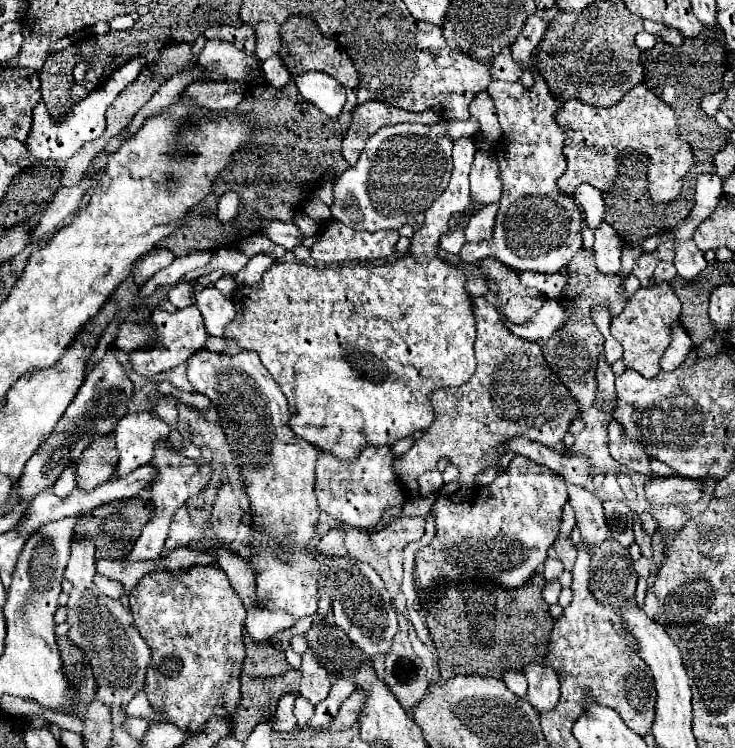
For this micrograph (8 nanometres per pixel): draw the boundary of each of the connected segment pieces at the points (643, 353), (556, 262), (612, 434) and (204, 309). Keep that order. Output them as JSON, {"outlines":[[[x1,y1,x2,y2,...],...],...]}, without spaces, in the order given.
{"outlines":[[[653,284,651,288,641,288,635,296,629,298,625,310,611,320,611,334,623,346,623,362,627,368,637,370,643,378,655,378,661,372,661,356,671,344,671,322,679,320,681,302,675,296,673,288,663,284]],[[535,58,531,62,533,76,535,76,535,86,527,90,521,82,491,82,487,88,487,94,493,98,499,124,503,128,503,136,495,142,493,152,499,162,499,174,503,180,503,196,499,200,499,214,495,220,495,230,493,238,485,242,467,242,461,250,463,262,477,262,489,256,499,258,505,266,523,272,541,272,541,274,555,274,561,268,569,264,569,260,577,254,577,250,583,246,583,236,581,236,581,208,577,206,573,196,563,194,557,188,557,178,565,172,567,160,563,156,563,142,565,142,565,132,555,124,553,114,561,108,561,102,555,100,553,92,549,90,547,82,535,68]],[[611,420,607,426,607,436,609,436,609,452,611,456,621,462,623,466,641,472,641,474,649,474,649,456,645,454,641,444,635,444,631,440,627,440,623,436,623,428,619,422]],[[207,286,201,292,195,292,197,308,203,314,205,328,211,336,223,336,223,328,233,320,235,306,231,298,223,296,215,286]]]}

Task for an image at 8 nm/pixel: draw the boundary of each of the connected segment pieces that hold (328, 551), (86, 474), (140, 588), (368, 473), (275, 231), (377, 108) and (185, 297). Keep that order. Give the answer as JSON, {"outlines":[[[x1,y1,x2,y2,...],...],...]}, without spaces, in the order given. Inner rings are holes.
{"outlines":[[[331,530,329,534,325,534,319,540,315,552,321,554,321,556,327,556,327,558,333,558,333,556,343,558,343,556,347,556,347,548,343,544,343,538,345,538,343,530]],[[113,432,95,438,79,456,79,460,75,460,77,488,91,492,99,484,107,482,117,466,117,460,119,460,119,452,115,448]],[[207,564,207,566,191,566,189,570,179,570,179,572,169,572,167,568,155,570,145,574,139,584,131,590,129,594,129,606,135,618,135,626,141,632,145,644,151,648,151,664,147,666,147,686,145,692,149,700,149,704,163,716,164,723,171,723,185,730,185,732,201,732,205,728,205,724,209,722,209,718,227,718,233,720,237,714,237,702,239,702,239,674,241,674,241,666,243,666,243,638,241,638,241,630,243,630,243,620,245,620,245,608,243,602,239,598,239,594,233,590,227,574,221,570,219,564]],[[365,446,359,454,359,460,353,460,351,464,345,464,341,460,335,460,331,452,321,452,317,466,315,466,315,496,319,506,331,514,337,516,341,522,360,528,367,522,379,522,381,514,391,506,403,506,407,492,403,490,403,484,395,478,395,472,391,468,393,454,387,446,371,448]],[[267,222,265,228,263,228,263,234,267,238,271,238,275,244,285,246,287,250,297,248,305,240,303,232,293,222,289,222,289,224,285,224,285,222]],[[369,100,353,110,353,122,349,126,347,136,343,138,343,156,353,166,359,160,363,150,363,142,373,136,379,128,399,122,419,122,419,124,437,124,439,114,433,110,415,114,403,112,391,104,379,104,377,100]],[[181,282,179,286,173,286,167,294,169,302,175,306,175,308,187,308,191,306,191,282]]]}

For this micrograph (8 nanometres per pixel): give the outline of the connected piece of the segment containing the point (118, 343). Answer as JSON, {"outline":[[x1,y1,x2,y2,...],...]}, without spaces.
{"outline":[[125,320,119,324,117,336,113,340,113,348,123,350,123,352,131,352,131,350,151,344,151,340,155,340,155,332,151,326,145,328,145,326,131,322,131,320]]}

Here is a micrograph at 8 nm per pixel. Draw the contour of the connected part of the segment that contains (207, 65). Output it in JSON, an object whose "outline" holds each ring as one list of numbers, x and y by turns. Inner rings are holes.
{"outline":[[207,40,203,52,197,56,197,64,205,68,211,80,243,80,251,68,261,68,257,56,239,52,223,40]]}

